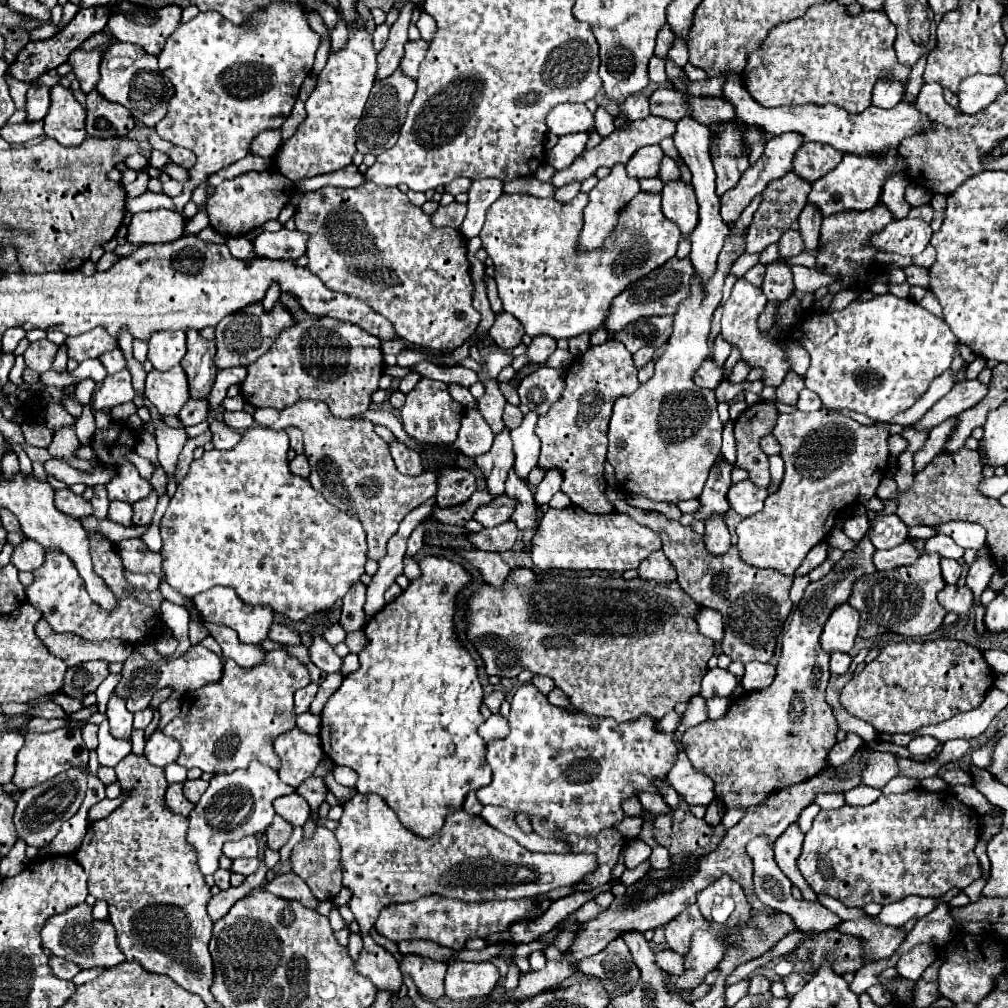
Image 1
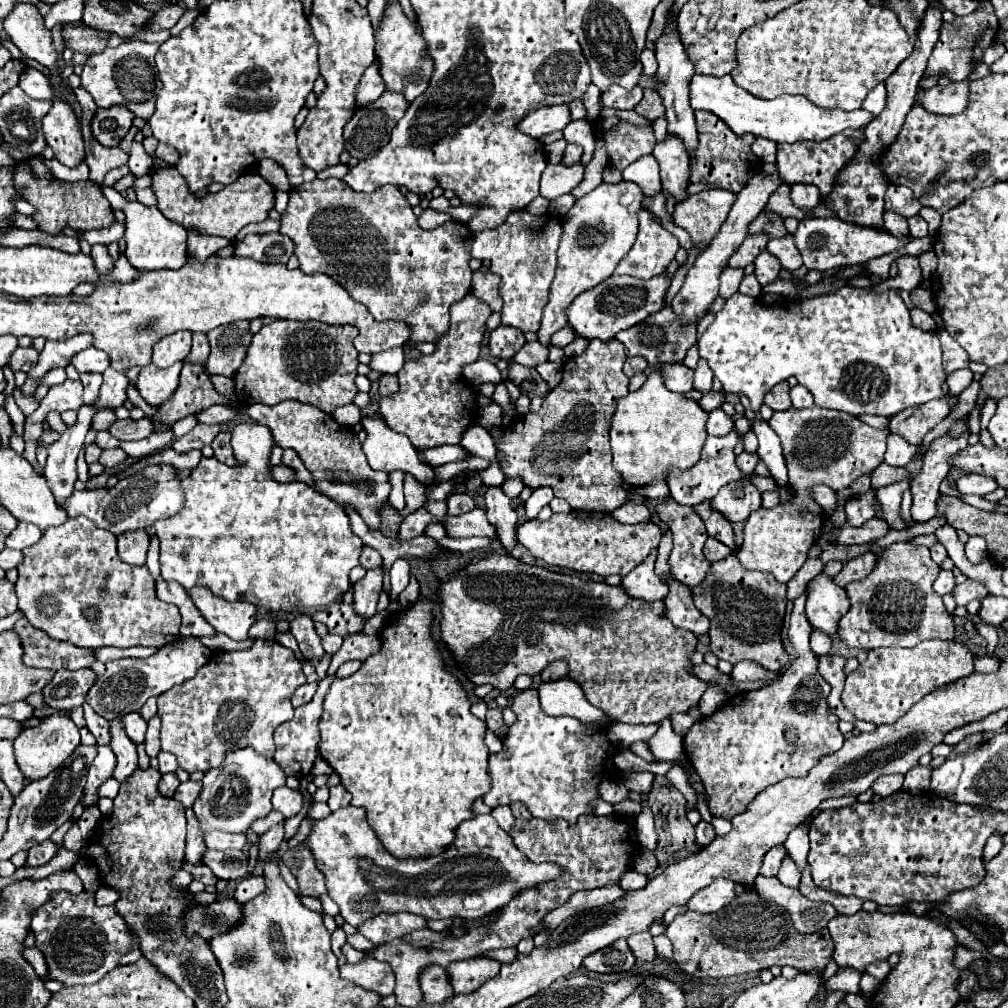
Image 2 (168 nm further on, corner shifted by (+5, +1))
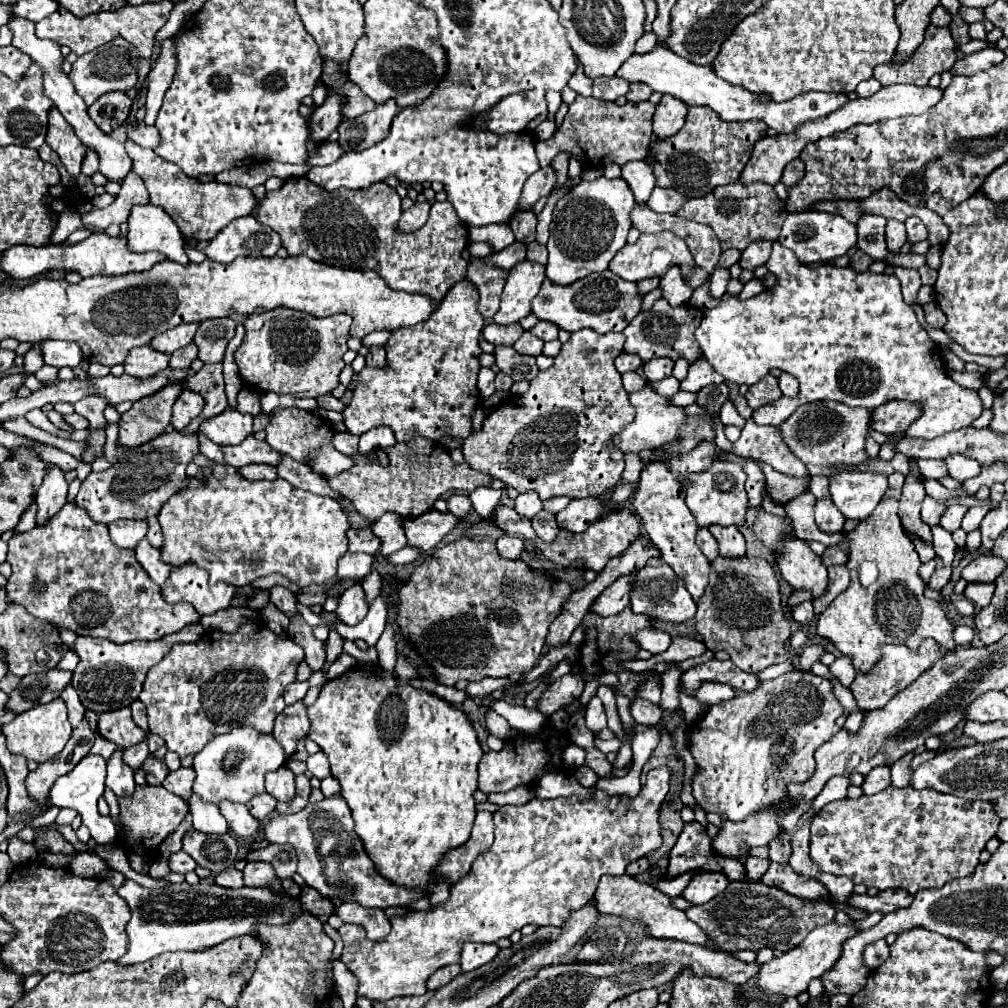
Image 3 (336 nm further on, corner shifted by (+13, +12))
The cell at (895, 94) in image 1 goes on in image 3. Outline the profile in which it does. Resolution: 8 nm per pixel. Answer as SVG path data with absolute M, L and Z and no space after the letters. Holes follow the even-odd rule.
M869 78L869 80L865 80L865 82L861 82L861 84L857 86L855 94L857 94L859 98L869 98L869 96L877 94L879 90L881 90L881 84L879 84L875 78Z

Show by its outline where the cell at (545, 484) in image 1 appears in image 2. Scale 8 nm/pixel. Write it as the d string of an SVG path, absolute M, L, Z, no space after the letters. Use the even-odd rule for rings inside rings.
M549 487L535 489L535 491L531 493L531 497L527 499L527 503L525 503L525 515L527 515L527 519L537 519L539 511L541 511L545 505L549 505L551 499L553 499L553 491L551 491Z

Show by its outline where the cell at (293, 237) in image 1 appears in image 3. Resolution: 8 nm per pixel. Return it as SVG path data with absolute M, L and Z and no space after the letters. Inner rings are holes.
M253 216L233 220L205 248L207 258L229 264L239 256L275 256L281 248L279 234L259 224Z

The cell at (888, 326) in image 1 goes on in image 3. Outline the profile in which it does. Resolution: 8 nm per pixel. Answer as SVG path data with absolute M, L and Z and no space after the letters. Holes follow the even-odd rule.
M779 240L773 242L767 268L777 276L775 288L763 290L749 300L739 300L737 294L723 294L719 306L707 310L695 330L695 340L703 356L725 382L751 386L767 376L771 368L789 372L799 380L799 396L781 398L753 412L757 424L779 426L797 406L815 400L837 400L847 406L863 406L869 410L889 400L913 400L921 404L922 414L909 426L906 436L933 439L971 426L983 412L977 392L959 386L947 376L941 354L935 354L937 344L917 322L913 308L903 300L897 276L873 274L869 270L851 272L851 268L837 268L831 264L807 268L805 264L799 264L797 256L789 248L783 248Z

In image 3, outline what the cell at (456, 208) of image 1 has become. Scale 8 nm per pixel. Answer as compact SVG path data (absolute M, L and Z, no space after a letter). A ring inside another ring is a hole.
M415 202L409 210L403 212L397 228L401 232L413 232L413 230L419 230L427 218L429 218L429 210L431 210L431 204L429 202Z

